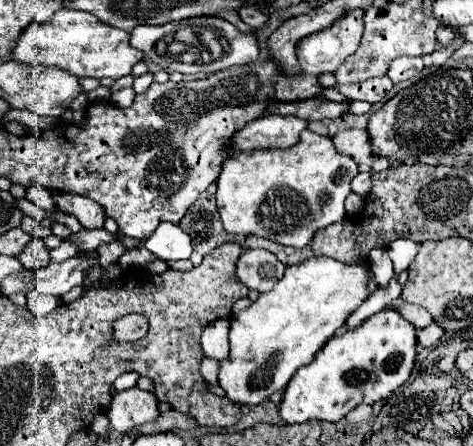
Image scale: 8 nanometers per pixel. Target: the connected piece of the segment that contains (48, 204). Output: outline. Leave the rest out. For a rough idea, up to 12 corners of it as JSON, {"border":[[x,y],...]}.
{"border":[[28,187],[28,199],[42,209],[56,209],[50,191]]}

